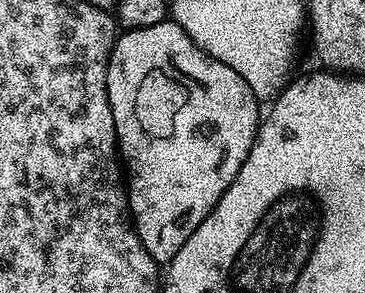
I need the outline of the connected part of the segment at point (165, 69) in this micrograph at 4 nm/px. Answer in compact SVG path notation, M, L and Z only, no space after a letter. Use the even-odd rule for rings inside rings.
M174 21L125 30L108 56L106 89L114 113L118 155L126 168L128 210L136 236L157 265L167 265L238 177L238 169L256 142L261 104L230 65L210 57Z

